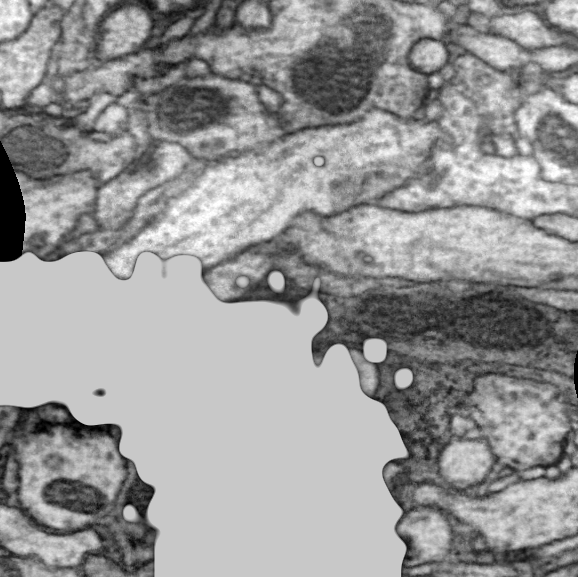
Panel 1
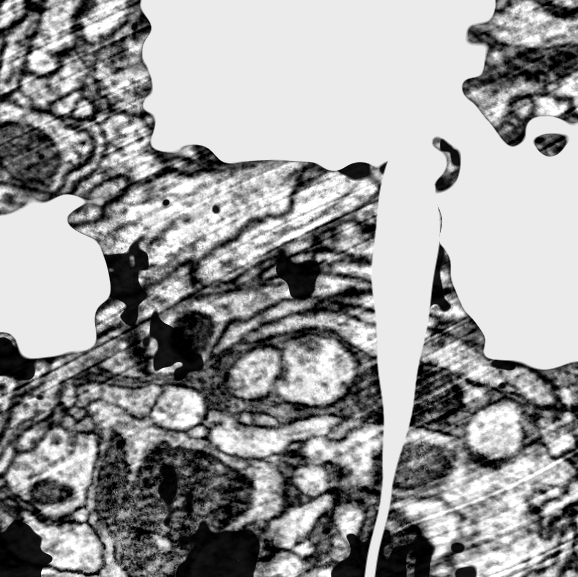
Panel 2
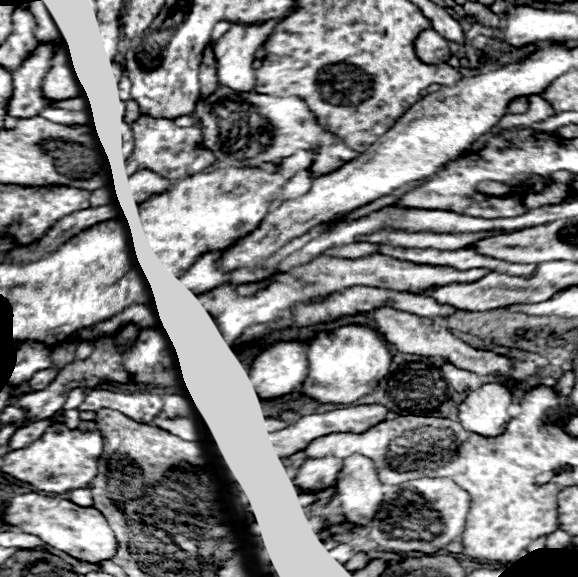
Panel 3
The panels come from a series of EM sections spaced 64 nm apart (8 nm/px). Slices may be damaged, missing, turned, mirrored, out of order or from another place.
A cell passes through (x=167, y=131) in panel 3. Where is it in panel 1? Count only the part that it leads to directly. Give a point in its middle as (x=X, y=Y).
(x=119, y=197)

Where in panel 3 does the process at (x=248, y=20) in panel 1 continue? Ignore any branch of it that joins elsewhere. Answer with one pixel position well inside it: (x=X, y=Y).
(x=235, y=50)

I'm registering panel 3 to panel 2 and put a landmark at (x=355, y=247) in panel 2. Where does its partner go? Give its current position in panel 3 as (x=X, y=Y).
(x=401, y=230)

